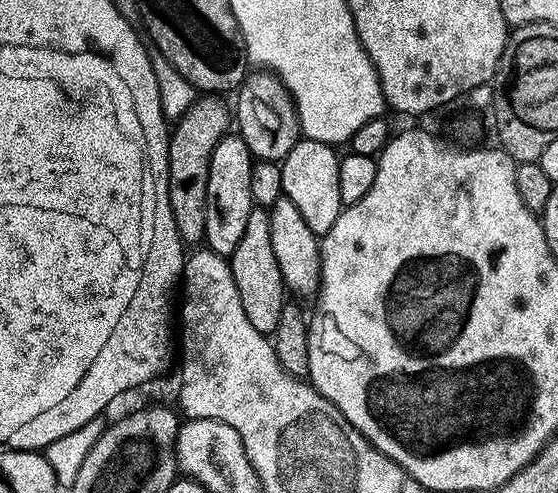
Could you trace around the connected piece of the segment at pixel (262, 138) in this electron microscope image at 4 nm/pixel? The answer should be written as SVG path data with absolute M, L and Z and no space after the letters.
M267 69L253 72L253 75L252 72L245 74L244 82L235 92L234 127L242 141L246 141L253 157L266 163L280 163L302 138L296 106L278 76Z

